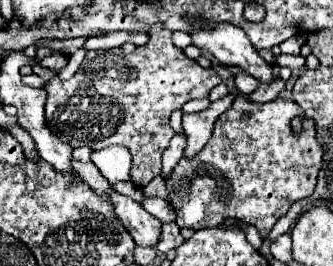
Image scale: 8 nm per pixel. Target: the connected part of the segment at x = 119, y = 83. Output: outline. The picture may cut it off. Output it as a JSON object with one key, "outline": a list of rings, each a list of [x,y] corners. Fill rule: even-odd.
{"outline":[[[154,24],[148,35],[150,39],[147,44],[135,48],[131,54],[125,54],[121,48],[89,50],[79,70],[69,80],[61,80],[57,76],[57,52],[51,52],[39,62],[41,66],[49,66],[51,70],[55,70],[55,76],[43,86],[47,92],[47,124],[57,124],[57,136],[61,136],[63,142],[73,148],[89,146],[93,150],[99,150],[101,146],[109,144],[123,144],[125,148],[129,148],[133,158],[131,180],[139,188],[147,186],[161,172],[161,154],[169,146],[169,140],[175,136],[173,128],[169,126],[171,114],[193,98],[209,96],[209,92],[221,82],[215,70],[201,68],[195,60],[187,58],[183,50],[175,48],[171,42],[171,32],[167,32],[163,24]]]}

